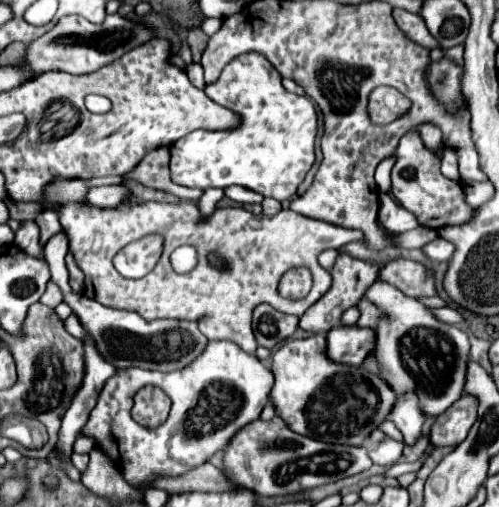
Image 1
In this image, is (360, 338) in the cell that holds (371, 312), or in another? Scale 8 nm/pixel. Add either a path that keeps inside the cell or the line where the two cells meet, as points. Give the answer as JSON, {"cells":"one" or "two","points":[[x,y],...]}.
{"cells":"two","points":[[357,325],[358,327],[370,328],[373,332],[376,333]]}

